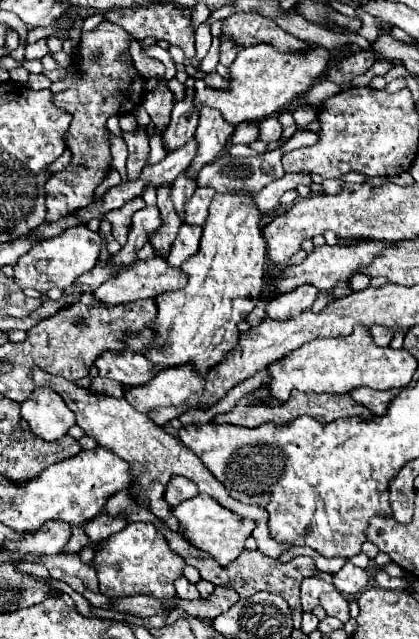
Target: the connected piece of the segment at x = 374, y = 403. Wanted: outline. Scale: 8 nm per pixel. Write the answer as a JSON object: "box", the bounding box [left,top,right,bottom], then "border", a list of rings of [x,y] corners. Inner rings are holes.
{"box":[350,387,392,415],"border":[[[360,387],[360,389],[354,389],[350,393],[350,397],[364,405],[366,409],[370,409],[372,413],[376,415],[382,415],[386,413],[386,405],[388,405],[388,399],[392,399],[392,391],[372,391],[368,387]]]}

